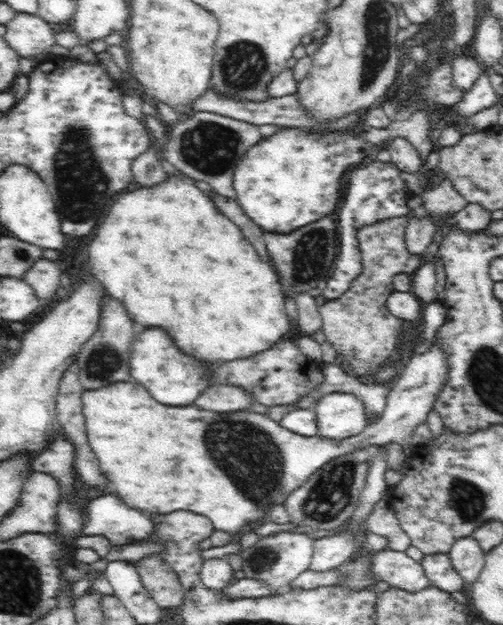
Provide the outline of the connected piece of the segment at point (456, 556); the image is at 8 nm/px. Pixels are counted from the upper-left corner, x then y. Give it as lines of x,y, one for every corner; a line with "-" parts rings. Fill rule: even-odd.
472,535
456,539
448,553
452,565
464,577
464,582
474,582
485,567
486,551

